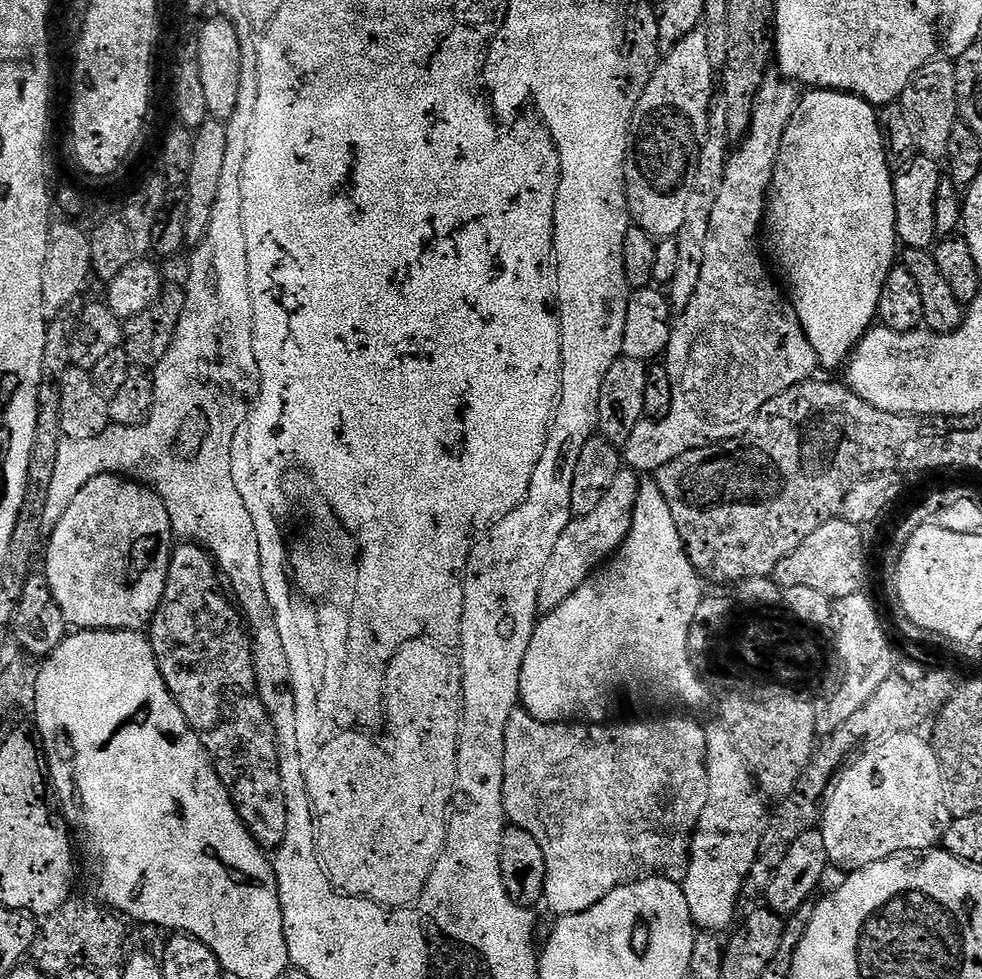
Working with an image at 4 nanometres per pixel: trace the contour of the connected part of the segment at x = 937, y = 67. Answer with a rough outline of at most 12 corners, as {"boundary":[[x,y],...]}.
{"boundary":[[928,61],[903,106],[917,153],[943,161],[958,123],[956,65]]}

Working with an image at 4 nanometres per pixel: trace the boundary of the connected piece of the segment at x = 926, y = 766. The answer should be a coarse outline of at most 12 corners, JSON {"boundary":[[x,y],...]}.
{"boundary":[[919,731],[836,773],[818,825],[829,865],[923,854],[954,819]]}

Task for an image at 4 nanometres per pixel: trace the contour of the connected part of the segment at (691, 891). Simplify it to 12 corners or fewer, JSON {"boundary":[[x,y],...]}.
{"boundary":[[717,722],[708,801],[682,887],[692,923],[724,928],[770,812]]}

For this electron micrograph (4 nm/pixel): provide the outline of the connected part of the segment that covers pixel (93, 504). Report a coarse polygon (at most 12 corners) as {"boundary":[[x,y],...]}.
{"boundary":[[86,482],[42,573],[68,626],[140,630],[172,519],[147,484]]}

